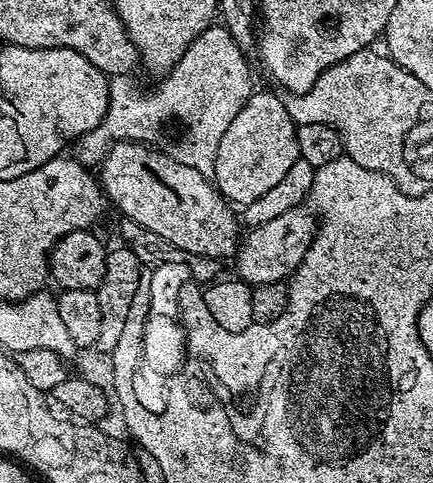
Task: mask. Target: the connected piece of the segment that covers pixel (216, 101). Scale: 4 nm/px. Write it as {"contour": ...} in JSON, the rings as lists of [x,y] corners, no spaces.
{"contour":[[[214,23],[192,41],[180,61],[166,72],[151,92],[138,89],[131,74],[111,76],[108,109],[100,125],[74,140],[70,147],[71,158],[82,167],[95,168],[114,142],[155,142],[156,127],[174,119],[185,127],[170,154],[180,164],[211,178],[220,138],[254,92],[250,67],[244,55],[231,30]]]}

